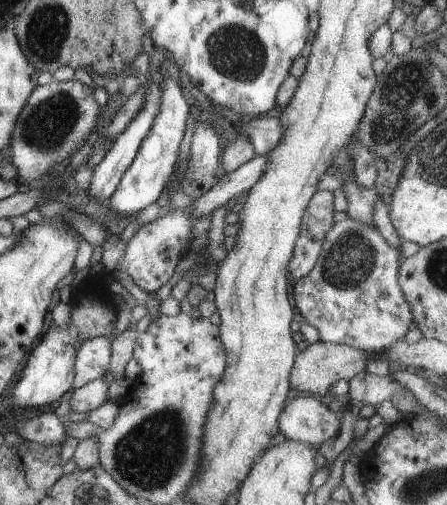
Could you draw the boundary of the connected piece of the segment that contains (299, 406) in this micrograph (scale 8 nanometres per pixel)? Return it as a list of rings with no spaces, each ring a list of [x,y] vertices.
[[[313,396],[295,397],[289,400],[287,404],[284,404],[279,417],[277,417],[278,433],[281,433],[285,440],[301,441],[305,445],[313,445],[317,448],[329,437],[337,435],[339,423],[335,413]]]

